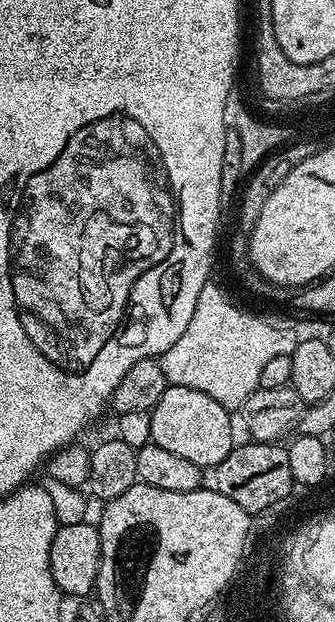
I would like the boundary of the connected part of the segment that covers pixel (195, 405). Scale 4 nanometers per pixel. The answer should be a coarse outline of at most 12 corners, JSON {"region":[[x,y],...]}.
{"region":[[168,385],[151,440],[215,468],[235,445],[230,411]]}

